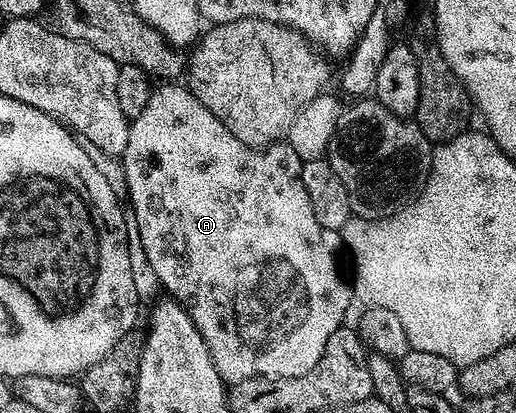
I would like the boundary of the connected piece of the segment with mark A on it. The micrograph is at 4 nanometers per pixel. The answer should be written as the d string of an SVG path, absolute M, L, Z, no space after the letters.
M165 83L162 87L154 88L151 99L147 103L147 107L143 107L143 115L132 118L129 127L129 138L127 139L127 147L123 154L123 162L126 171L127 187L129 188L127 199L133 203L133 213L131 213L132 220L139 223L139 235L143 239L143 248L147 250L147 259L151 262L151 268L155 270L155 275L159 279L162 290L167 294L170 293L172 300L176 304L180 305L182 309L188 313L190 319L192 319L195 327L199 331L199 335L205 341L205 345L209 349L209 355L213 360L213 366L217 368L217 372L221 374L222 378L230 379L234 382L242 381L244 377L250 376L251 369L249 365L258 365L258 370L261 371L273 371L269 369L281 369L277 371L285 371L292 361L305 361L314 362L321 358L321 352L325 350L325 344L327 339L335 330L342 328L343 322L341 321L345 317L345 312L349 309L349 297L351 301L351 285L348 280L345 281L341 278L341 273L337 270L337 252L342 252L343 249L343 237L338 230L328 229L323 227L319 223L319 219L315 219L315 211L311 207L311 199L307 199L307 191L303 187L301 182L301 167L303 162L299 155L295 153L292 146L288 143L278 143L272 147L266 148L264 151L258 151L253 147L246 147L242 145L239 139L235 139L235 135L231 135L231 131L227 131L227 127L223 127L223 123L219 123L219 119L215 119L215 115L211 111L207 111L207 107L203 107L203 103L199 103L199 99L195 99L195 95L190 93L188 88L177 86L177 83Z

